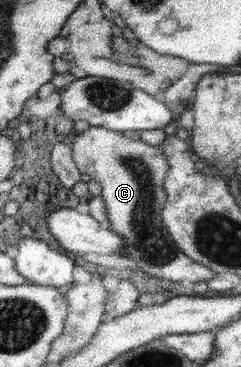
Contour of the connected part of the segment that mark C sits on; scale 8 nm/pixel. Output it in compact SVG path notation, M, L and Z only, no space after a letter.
M89 127L76 133L71 144L72 159L80 174L87 174L99 183L104 202L108 228L121 237L122 254L135 262L137 272L157 280L177 283L181 280L201 282L215 277L212 270L187 258L168 233L162 222L162 209L167 195L163 192L163 181L168 174L168 162L159 145L143 143L136 134L115 132L100 127Z

